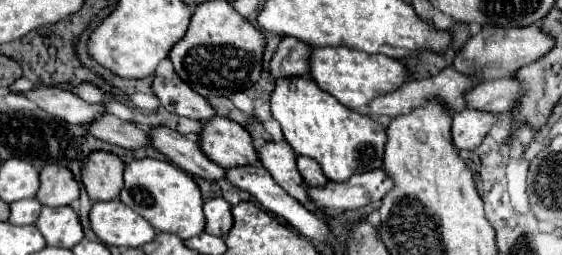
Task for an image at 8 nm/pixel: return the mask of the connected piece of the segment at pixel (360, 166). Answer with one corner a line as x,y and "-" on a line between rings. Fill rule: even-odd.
309,76
277,78
271,94
273,118
281,124
285,140
295,154
309,156
319,162
325,176
345,182
349,176
383,166
387,132
381,124
343,106
337,98
323,92

